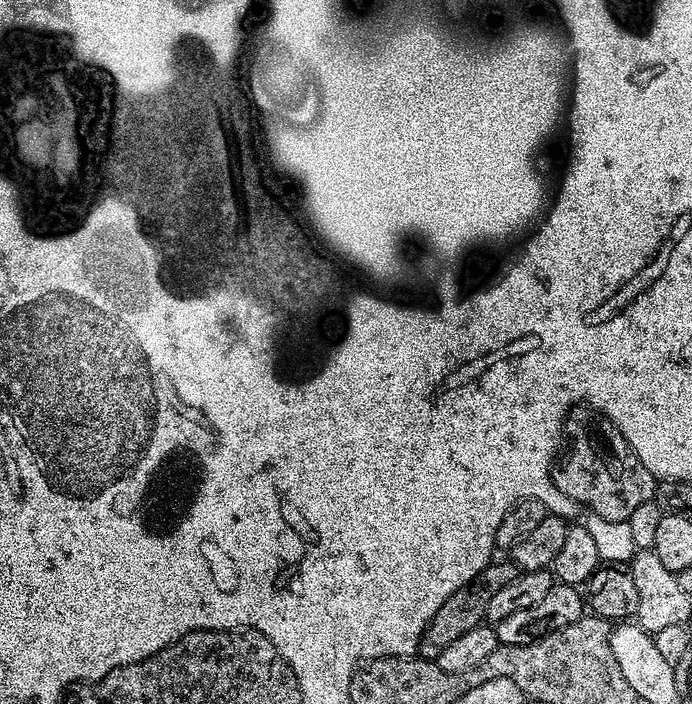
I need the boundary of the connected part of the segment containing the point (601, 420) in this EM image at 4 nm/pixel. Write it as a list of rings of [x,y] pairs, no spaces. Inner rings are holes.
[[[577,404],[565,416],[559,456],[560,461],[552,464],[554,486],[562,490],[562,494],[570,498],[573,505],[585,504],[594,515],[601,516],[612,524],[623,525],[630,518],[630,514],[638,510],[638,506],[656,498],[656,477],[650,474],[650,470],[646,470],[646,466],[642,466],[642,462],[632,453],[626,438],[622,438],[619,430],[602,413],[594,411],[587,404]]]

